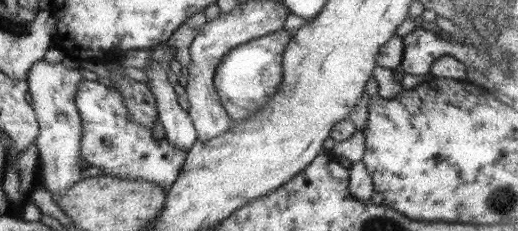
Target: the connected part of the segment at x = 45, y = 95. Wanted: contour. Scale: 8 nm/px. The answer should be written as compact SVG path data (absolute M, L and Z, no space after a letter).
M43 59L30 68L26 81L32 95L32 109L39 122L39 133L35 140L39 160L37 179L54 198L61 190L80 182L83 179L82 172L87 168L80 152L82 119L75 102L78 85L84 78L79 68L66 68L64 64L54 64Z

